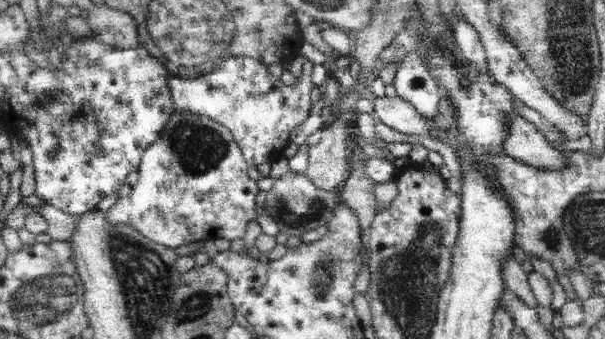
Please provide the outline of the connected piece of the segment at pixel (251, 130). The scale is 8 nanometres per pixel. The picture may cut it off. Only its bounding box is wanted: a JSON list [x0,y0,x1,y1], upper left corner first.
[168,56,314,167]

